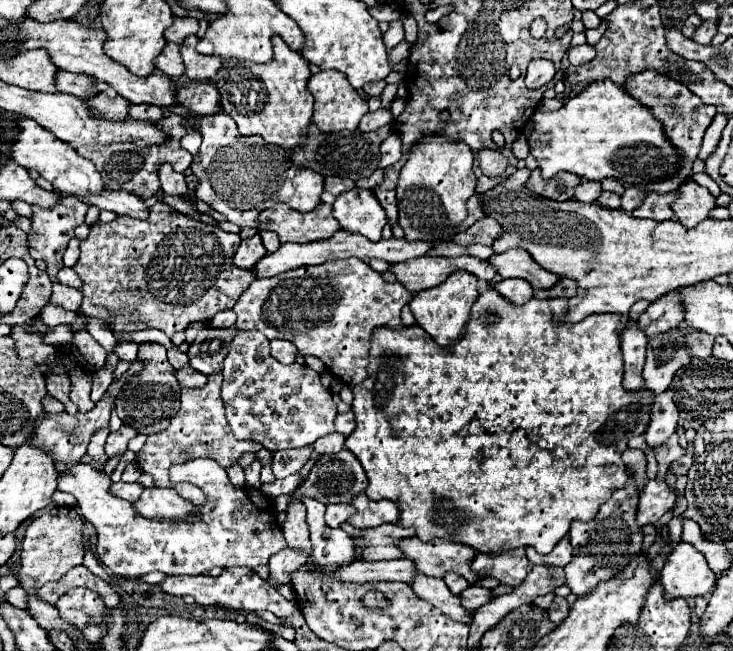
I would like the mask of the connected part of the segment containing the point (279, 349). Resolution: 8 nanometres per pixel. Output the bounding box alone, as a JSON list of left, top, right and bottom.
[270,340,298,364]

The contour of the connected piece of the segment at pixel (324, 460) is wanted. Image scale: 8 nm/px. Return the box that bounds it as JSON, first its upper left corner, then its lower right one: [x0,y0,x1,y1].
[296,450,368,504]

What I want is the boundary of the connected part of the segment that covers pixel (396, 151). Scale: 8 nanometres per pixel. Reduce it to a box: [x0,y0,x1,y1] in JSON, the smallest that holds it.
[380,132,402,168]

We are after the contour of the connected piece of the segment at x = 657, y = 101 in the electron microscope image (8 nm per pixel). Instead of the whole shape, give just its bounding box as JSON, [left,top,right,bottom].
[622,70,716,194]

